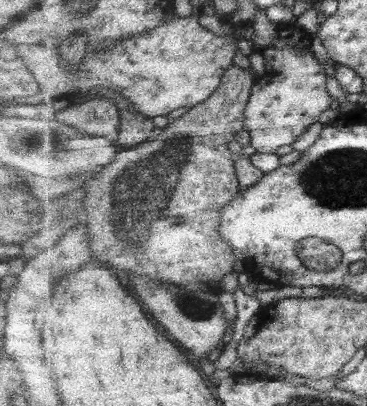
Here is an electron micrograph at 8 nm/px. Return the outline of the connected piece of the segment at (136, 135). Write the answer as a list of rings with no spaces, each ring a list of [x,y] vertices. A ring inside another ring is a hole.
[[[120,109],[120,134],[115,142],[132,148],[156,138],[154,130],[152,117]]]

